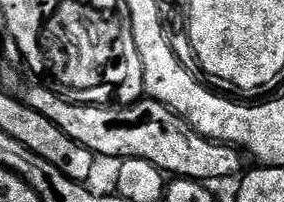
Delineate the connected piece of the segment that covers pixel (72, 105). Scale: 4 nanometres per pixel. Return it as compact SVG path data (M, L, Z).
M33 84L24 93L24 101L27 106L31 106L40 116L48 116L56 128L64 132L64 136L72 136L76 144L91 150L99 159L114 158L135 158L136 160L148 160L148 164L156 164L167 175L174 178L192 178L195 182L211 184L217 178L230 178L233 174L241 175L242 158L244 154L237 146L229 145L225 142L215 142L212 138L206 138L200 132L196 132L180 117L176 112L172 112L164 104L149 96L143 96L131 106L119 106L117 104L107 104L104 106L90 106L86 102L69 102L67 98L61 98L54 90L41 84Z

